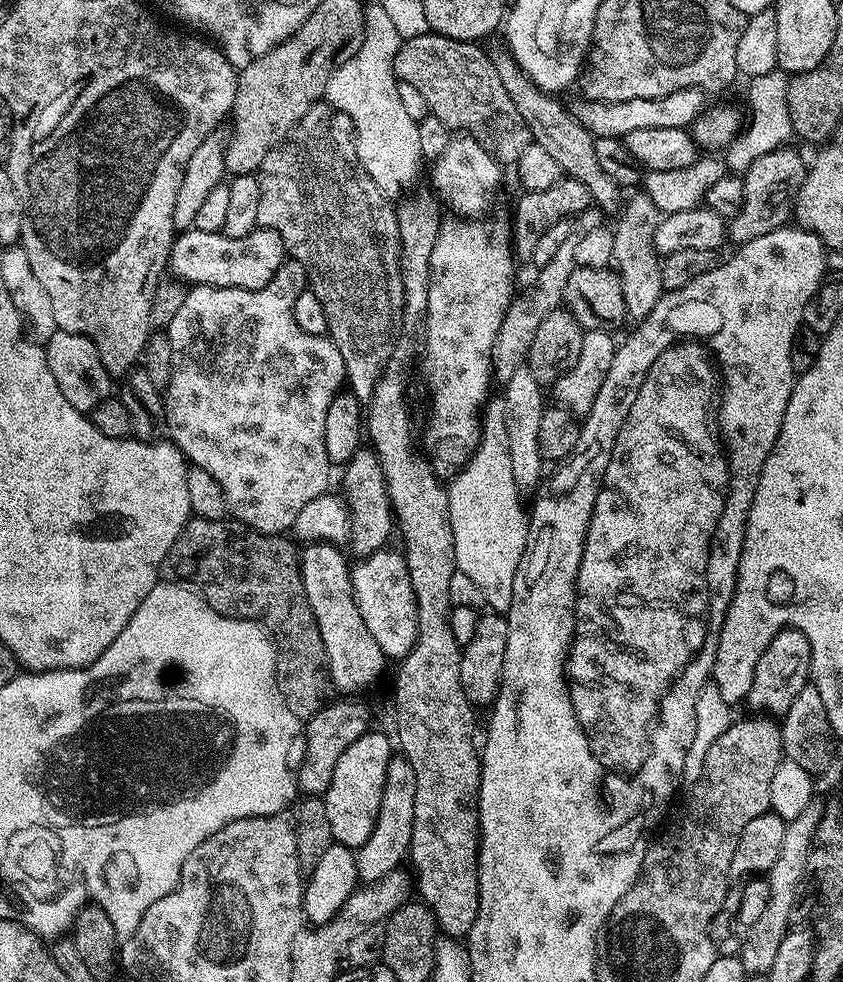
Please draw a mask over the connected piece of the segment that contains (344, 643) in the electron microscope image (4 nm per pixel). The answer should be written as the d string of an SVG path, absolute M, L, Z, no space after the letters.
M325 540L308 542L299 549L300 573L302 586L306 590L306 598L310 602L310 610L318 622L318 630L322 634L322 646L328 659L328 673L333 685L341 688L344 694L360 694L363 688L376 684L384 672L386 657L384 651L374 642L370 630L366 630L366 622L362 622L362 614L358 612L358 602L352 593L352 569L350 560L343 556L341 549L335 544L327 544Z

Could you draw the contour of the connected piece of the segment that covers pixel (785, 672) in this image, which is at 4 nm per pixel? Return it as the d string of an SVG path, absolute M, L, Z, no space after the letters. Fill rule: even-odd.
M783 628L766 646L766 654L758 658L758 666L754 666L754 682L750 682L750 694L746 701L747 707L752 707L751 711L756 714L767 714L773 718L783 718L790 710L794 698L798 698L803 687L810 683L812 675L812 651L810 642L804 632L799 632L797 628Z

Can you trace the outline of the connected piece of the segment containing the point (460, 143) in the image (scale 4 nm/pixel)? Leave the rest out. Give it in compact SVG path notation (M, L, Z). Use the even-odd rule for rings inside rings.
M467 134L457 135L436 161L431 165L432 184L435 195L453 208L460 218L480 218L492 204L500 188L502 165L481 144ZM436 187L436 188L435 188ZM444 199L444 200L443 200Z

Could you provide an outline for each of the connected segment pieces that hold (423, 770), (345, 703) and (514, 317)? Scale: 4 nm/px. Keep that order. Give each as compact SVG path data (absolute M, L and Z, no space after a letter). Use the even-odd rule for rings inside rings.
M431 191L428 192L418 193L409 202L408 207L404 209L401 207L398 212L400 217L400 269L402 270L402 284L404 286L404 319L398 333L396 346L392 349L392 357L388 360L383 374L381 374L374 386L374 394L366 402L366 436L367 439L368 436L372 439L370 441L371 447L382 462L382 470L384 471L386 486L388 487L388 497L392 503L395 523L398 525L398 536L404 539L402 555L408 564L410 586L416 595L416 641L412 649L405 654L403 660L399 661L397 668L400 669L396 672L396 689L392 692L392 700L396 703L397 737L395 736L395 739L398 741L399 751L408 760L410 766L413 767L415 777L413 840L410 851L410 863L412 862L413 868L411 868L411 871L414 873L414 888L418 893L419 899L433 912L439 931L445 937L464 938L467 937L468 931L472 929L472 923L478 914L478 902L480 901L480 895L478 894L478 862L480 861L480 765L482 763L482 756L478 751L478 736L476 740L476 716L472 713L475 712L474 705L466 698L466 694L462 694L462 682L460 681L460 653L462 646L454 638L454 634L450 630L450 614L452 613L453 605L450 598L450 578L454 578L454 574L457 571L456 559L454 558L454 526L450 526L450 498L448 497L445 481L440 481L443 479L438 475L431 459L427 455L421 454L419 456L416 453L416 432L412 429L412 416L408 413L408 371L412 368L412 359L415 356L417 359L422 352L422 333L428 315L428 299L430 298L432 251L434 250L434 242L438 238L442 223L442 217L439 216L436 206L436 204L438 205L437 197Z
M364 698L340 699L344 700L333 699L314 715L307 717L302 732L304 761L301 762L300 769L297 767L294 772L299 791L305 797L323 797L324 791L330 786L330 778L334 778L334 766L338 766L338 758L342 758L346 746L350 746L350 742L354 742L363 732L369 731L368 704L360 700Z
M595 206L575 217L569 227L566 242L562 242L558 254L554 254L554 258L550 262L546 262L546 266L538 269L535 273L537 275L536 281L524 293L521 291L506 310L492 355L492 375L497 385L502 386L506 382L510 382L510 378L514 378L514 370L518 370L527 361L530 342L534 342L534 334L538 330L538 326L542 326L546 314L561 307L566 282L570 282L570 274L578 267L576 262L578 242L582 242L582 238L586 234L590 234L591 230L600 228L604 222L602 219L604 219L604 214Z

